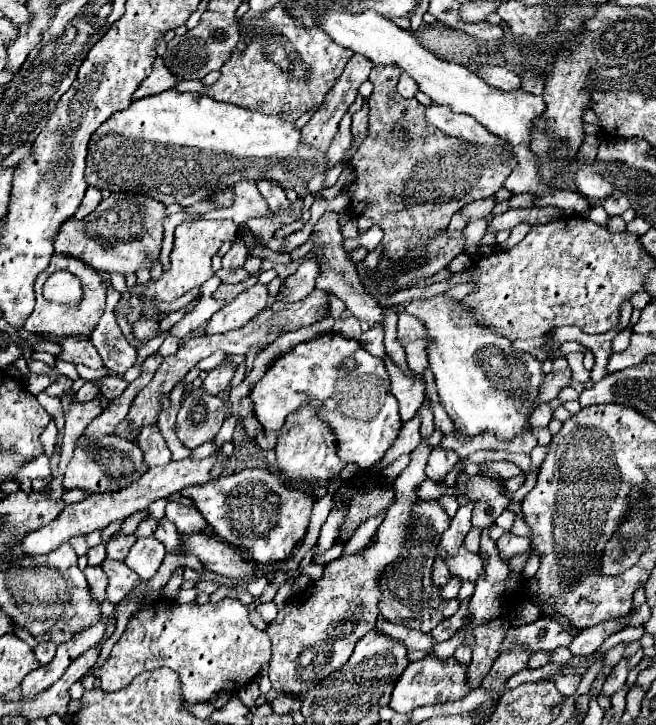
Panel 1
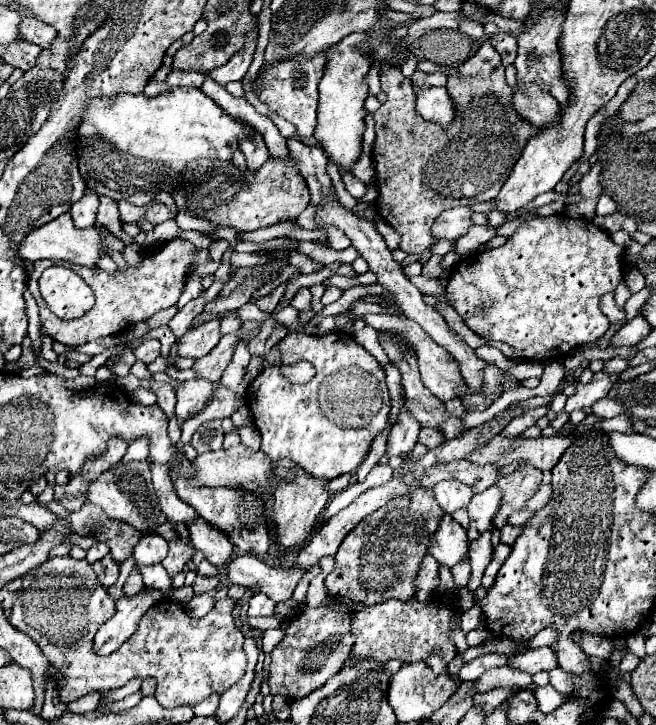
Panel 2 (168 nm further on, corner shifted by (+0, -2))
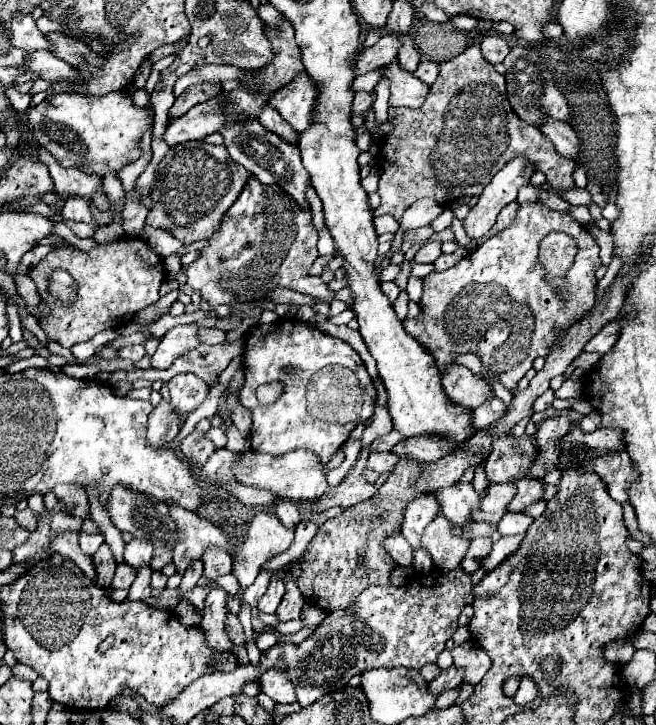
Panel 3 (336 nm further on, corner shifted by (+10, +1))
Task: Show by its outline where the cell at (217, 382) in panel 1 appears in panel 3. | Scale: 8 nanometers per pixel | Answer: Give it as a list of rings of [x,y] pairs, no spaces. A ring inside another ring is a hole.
[[[162,401],[148,419],[148,443],[154,449],[166,447],[180,431],[180,421],[178,417],[174,417],[174,409],[170,409],[168,401]]]

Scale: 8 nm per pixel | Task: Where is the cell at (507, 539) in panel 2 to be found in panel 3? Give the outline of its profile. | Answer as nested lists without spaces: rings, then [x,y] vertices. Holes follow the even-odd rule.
[[[508,511],[502,521],[498,523],[498,531],[500,535],[524,535],[528,531],[528,527],[532,525],[532,517],[526,513],[512,513]]]

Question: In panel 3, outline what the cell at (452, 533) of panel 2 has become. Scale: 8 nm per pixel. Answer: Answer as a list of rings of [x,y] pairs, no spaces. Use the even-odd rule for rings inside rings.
[[[424,493],[420,497],[414,497],[406,507],[404,507],[404,523],[402,523],[402,535],[404,539],[418,549],[420,547],[420,537],[424,531],[424,525],[428,525],[438,513],[438,503],[434,495]]]

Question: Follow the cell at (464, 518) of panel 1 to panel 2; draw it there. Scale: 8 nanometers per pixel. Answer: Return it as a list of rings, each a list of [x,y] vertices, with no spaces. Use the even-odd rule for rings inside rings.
[[[496,486],[484,490],[482,494],[472,496],[468,504],[468,516],[470,516],[470,526],[468,526],[468,540],[474,540],[480,532],[492,528],[492,520],[500,508],[500,490]]]

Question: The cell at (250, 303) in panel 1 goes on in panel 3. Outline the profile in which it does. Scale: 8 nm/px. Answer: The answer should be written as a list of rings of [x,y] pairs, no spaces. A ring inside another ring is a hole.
[[[178,325],[172,331],[168,331],[162,337],[156,353],[152,355],[152,367],[154,369],[170,369],[170,365],[174,363],[176,357],[180,357],[200,345],[196,333],[198,333],[196,325]]]

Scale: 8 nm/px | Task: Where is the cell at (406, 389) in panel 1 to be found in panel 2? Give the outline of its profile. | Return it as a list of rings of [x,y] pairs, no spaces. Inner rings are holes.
[[[402,398],[402,410],[388,434],[388,448],[386,448],[386,456],[406,456],[416,440],[418,440],[418,432],[420,432],[420,422],[410,414],[408,406],[406,406],[406,398]]]

